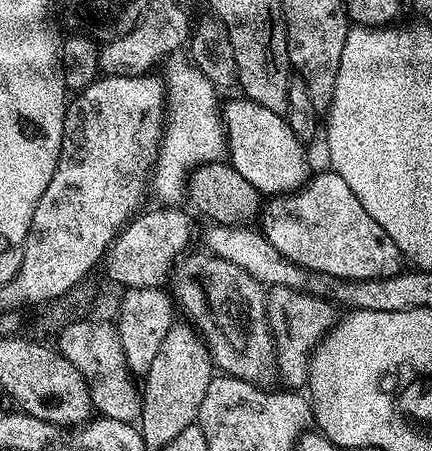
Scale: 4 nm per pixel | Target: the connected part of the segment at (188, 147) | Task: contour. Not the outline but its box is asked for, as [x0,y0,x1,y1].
[153,71,225,197]

